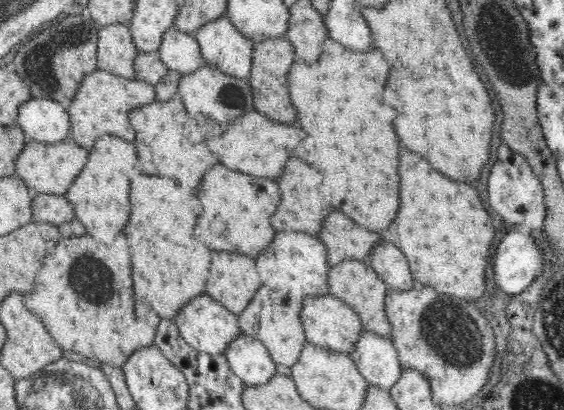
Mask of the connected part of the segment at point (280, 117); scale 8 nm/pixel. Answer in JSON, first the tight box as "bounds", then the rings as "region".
{"bounds":[247,36,298,123],"region":[[[283,36],[262,40],[254,44],[251,73],[247,78],[253,91],[254,109],[279,123],[282,123],[282,121],[284,123],[296,121],[296,111],[294,111],[294,105],[290,103],[290,93],[286,91],[288,89],[287,76],[290,72],[290,67],[292,67],[292,63],[298,60],[292,42]]]}

